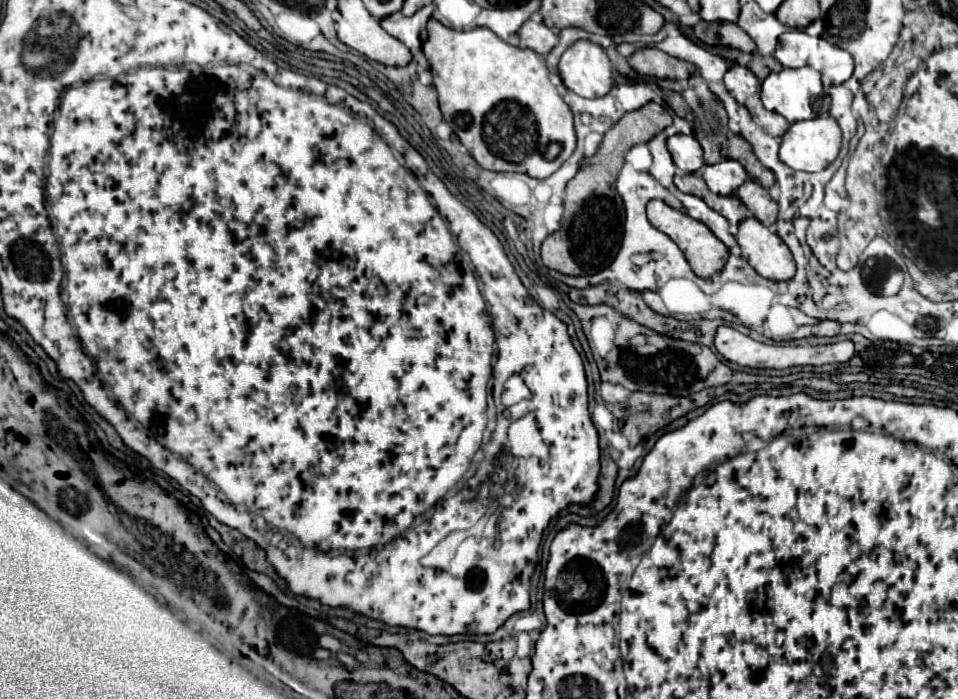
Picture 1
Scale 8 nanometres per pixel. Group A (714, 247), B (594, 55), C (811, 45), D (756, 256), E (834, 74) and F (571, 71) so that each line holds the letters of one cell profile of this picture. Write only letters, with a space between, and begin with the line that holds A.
A
B F
C E
D

